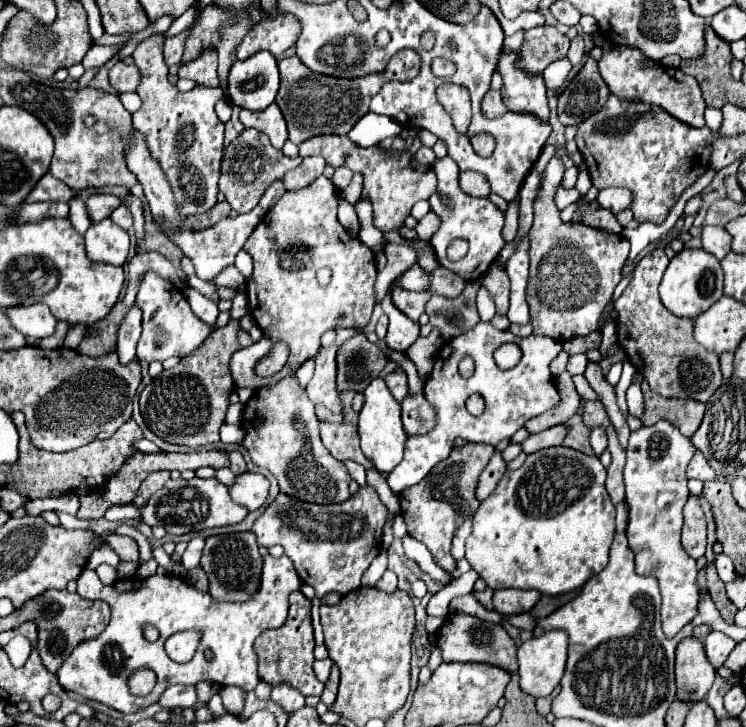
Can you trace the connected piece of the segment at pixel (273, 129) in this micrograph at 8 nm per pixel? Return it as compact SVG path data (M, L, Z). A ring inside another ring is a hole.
M272 103L264 111L242 109L240 111L240 121L242 121L244 127L252 127L252 129L258 129L258 131L266 133L276 149L282 149L284 141L288 139L286 123L284 123L284 117L282 117L282 113L280 113L276 103Z

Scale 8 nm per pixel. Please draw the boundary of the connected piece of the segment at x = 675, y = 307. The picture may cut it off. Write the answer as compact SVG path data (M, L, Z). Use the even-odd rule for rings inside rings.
M682 249L668 265L660 283L662 303L676 315L696 319L722 297L722 267L720 261L704 249Z

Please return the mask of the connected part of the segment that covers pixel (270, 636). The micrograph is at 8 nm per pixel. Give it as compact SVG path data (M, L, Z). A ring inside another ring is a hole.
M300 593L290 595L290 606L286 622L277 630L263 632L255 641L254 649L260 659L260 679L276 685L288 681L292 687L302 691L302 695L320 695L324 685L316 679L312 663L314 663L314 633L310 621L310 601Z

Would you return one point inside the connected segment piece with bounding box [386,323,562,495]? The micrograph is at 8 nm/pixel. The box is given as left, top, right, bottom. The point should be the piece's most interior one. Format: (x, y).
(513, 396)

